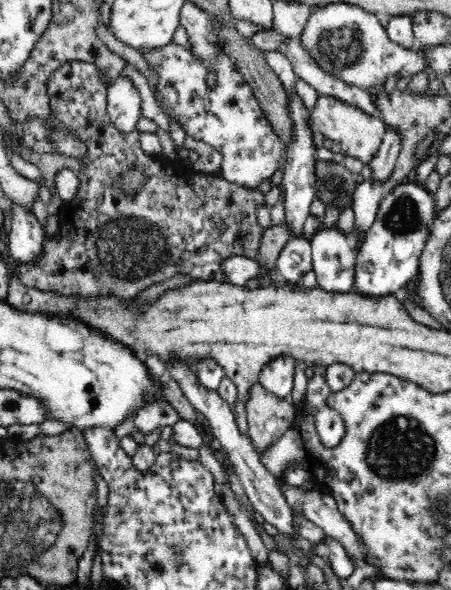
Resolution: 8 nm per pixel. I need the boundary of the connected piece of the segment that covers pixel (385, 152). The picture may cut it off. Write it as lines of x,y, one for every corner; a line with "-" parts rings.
392,124
386,126
384,142
382,142
376,158
368,164
372,170
372,182
374,180
386,180
392,174
392,170
400,158
400,152
402,152
402,144
404,144
402,130
394,128

